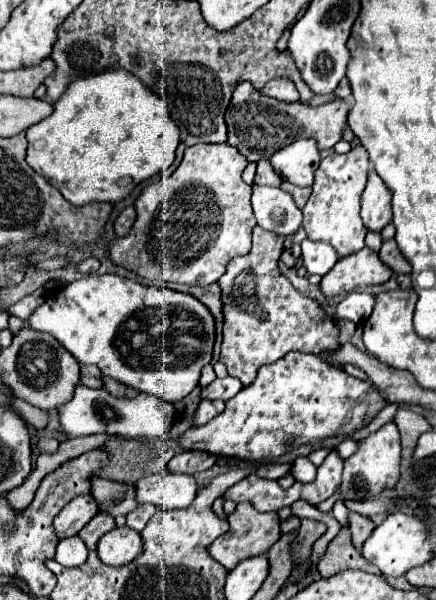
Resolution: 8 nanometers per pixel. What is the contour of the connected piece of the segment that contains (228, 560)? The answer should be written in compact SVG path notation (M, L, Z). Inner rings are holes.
M239 503L237 509L229 515L229 519L231 519L231 529L209 545L211 557L217 559L221 565L225 565L227 571L231 571L239 561L247 557L263 555L281 537L277 513L257 513L257 509L253 509L253 505L249 503Z

